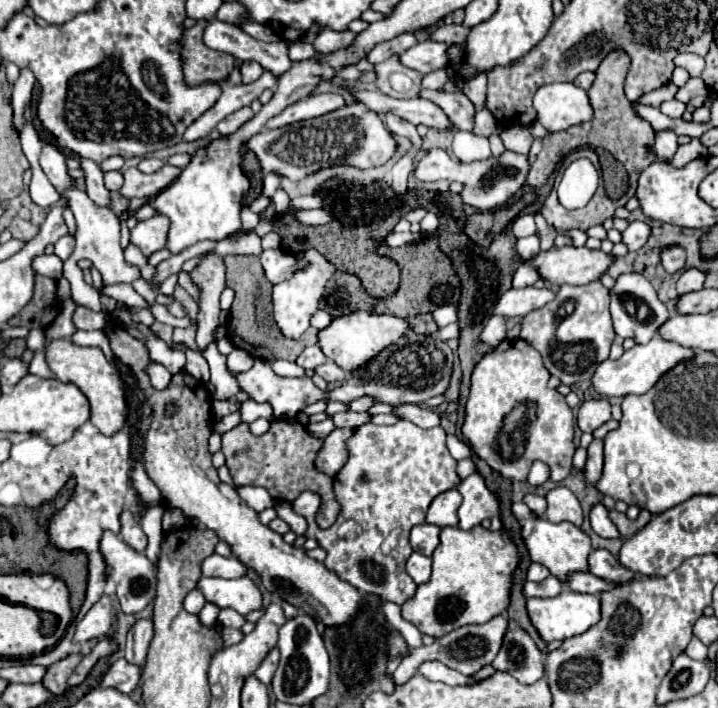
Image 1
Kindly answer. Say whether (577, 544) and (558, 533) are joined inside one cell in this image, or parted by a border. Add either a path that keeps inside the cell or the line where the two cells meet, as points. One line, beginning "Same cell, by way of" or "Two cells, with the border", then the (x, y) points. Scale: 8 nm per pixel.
Same cell, by way of (575, 544)

